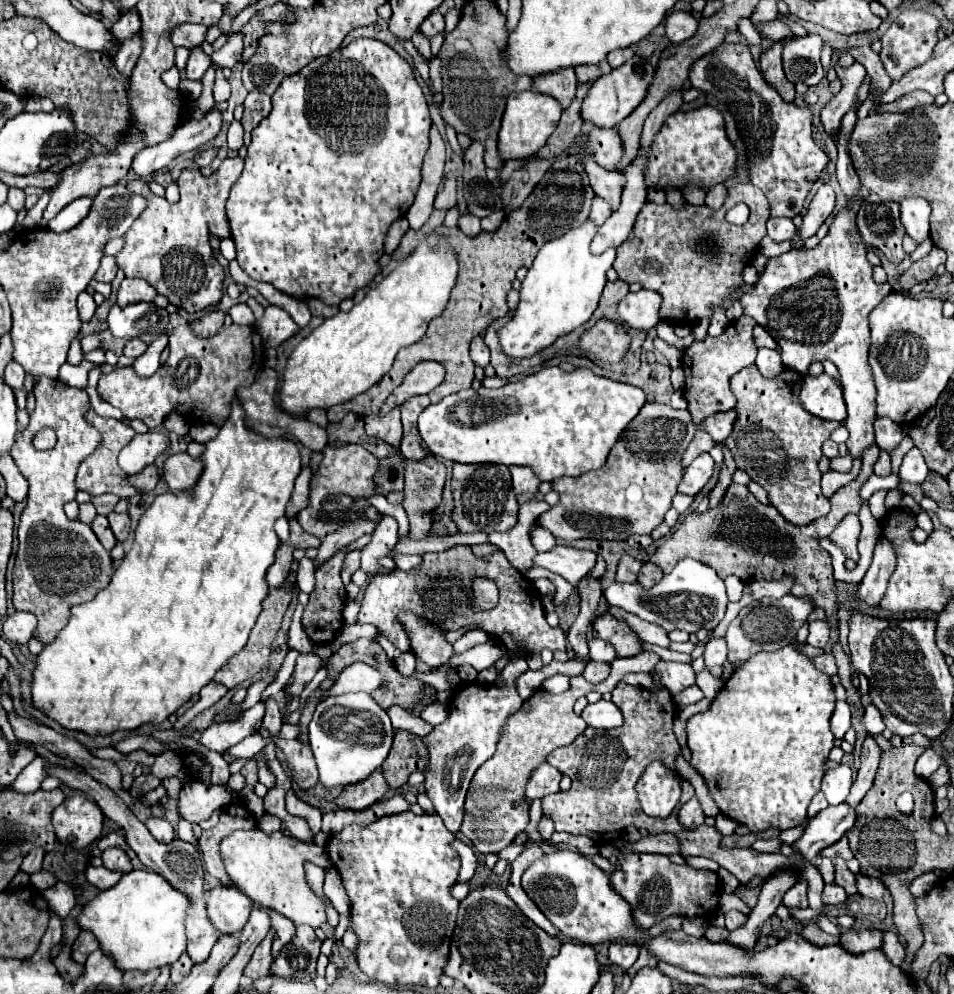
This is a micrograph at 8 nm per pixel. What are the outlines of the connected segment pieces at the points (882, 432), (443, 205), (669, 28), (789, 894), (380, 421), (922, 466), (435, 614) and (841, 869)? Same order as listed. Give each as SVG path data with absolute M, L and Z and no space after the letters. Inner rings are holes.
M875 418L875 438L877 438L877 446L891 452L903 438L905 438L905 430L901 426L897 426L893 420L889 418Z
M451 178L451 180L445 182L443 190L441 190L441 192L437 194L437 198L435 198L435 208L439 208L439 210L449 210L449 208L455 206L455 186L457 186L455 178Z
M671 12L665 18L665 36L673 42L673 44L681 44L685 40L689 40L695 32L697 32L697 16L693 16L691 12Z
M799 882L793 888L789 888L783 896L783 904L787 908L807 908L807 884Z
M393 408L393 412L389 412L389 416L367 416L365 418L365 432L367 436L379 438L391 446L399 446L401 444L401 418L399 418L399 408Z
M913 447L903 458L899 470L900 483L916 482L921 484L929 473L928 466L921 451Z
M455 546L451 550L439 552L439 554L425 554L421 566L411 572L393 570L387 576L373 576L365 596L363 604L357 616L357 624L373 624L381 636L387 636L401 652L409 650L409 640L403 632L403 628L397 624L395 616L401 608L415 608L417 614L433 624L439 624L445 630L457 630L463 626L481 626L489 636L499 642L499 638L505 632L511 632L521 652L541 652L543 648L549 650L565 650L565 632L557 626L551 628L545 622L545 610L541 602L541 594L537 588L519 572L515 570L505 554L499 550L489 558L477 558L473 556L469 546ZM473 576L485 576L493 578L493 582L499 586L499 604L489 612L473 612L469 608L471 600L471 582ZM523 642L523 644L519 644Z
M833 858L833 864L835 864L835 884L841 886L847 892L847 896L857 894L855 876L845 868L845 862L841 862L839 858Z

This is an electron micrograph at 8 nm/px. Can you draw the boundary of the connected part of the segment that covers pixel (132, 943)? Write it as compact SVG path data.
M133 870L123 874L115 886L85 902L83 912L77 916L77 926L93 932L101 952L109 956L119 970L147 972L173 964L187 950L183 928L187 908L187 896L171 884L165 884L163 876L149 870Z

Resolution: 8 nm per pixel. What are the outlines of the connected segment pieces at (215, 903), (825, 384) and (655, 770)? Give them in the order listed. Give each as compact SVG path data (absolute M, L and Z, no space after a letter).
M217 886L207 896L207 914L221 934L237 934L249 920L253 902L235 888Z
M821 374L817 378L805 376L799 400L809 414L813 414L821 420L843 422L847 416L843 390L827 374Z
M661 760L645 768L637 780L637 800L647 816L667 818L681 796L681 782L685 778L677 770L669 770Z

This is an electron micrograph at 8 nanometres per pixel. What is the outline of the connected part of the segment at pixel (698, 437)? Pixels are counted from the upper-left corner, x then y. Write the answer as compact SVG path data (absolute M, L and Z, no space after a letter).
M701 428L701 430L695 434L695 438L691 440L691 444L689 444L689 448L687 448L685 456L683 456L683 464L687 466L693 458L697 458L697 456L703 454L703 452L709 452L713 446L715 446L715 442L713 442L711 436Z

